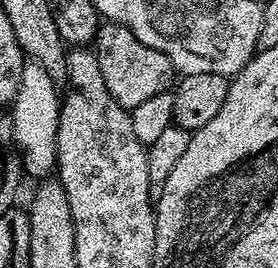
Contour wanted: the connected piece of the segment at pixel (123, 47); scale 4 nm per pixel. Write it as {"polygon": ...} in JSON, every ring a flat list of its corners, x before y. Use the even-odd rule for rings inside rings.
{"polygon":[[111,22,101,23,94,41,94,51,98,58,98,70,102,70,102,79,106,82,106,90,114,94,114,102,129,110,142,106,146,98,154,98,154,94,162,94,173,87,174,69,170,58,134,38,134,34,126,26]]}

